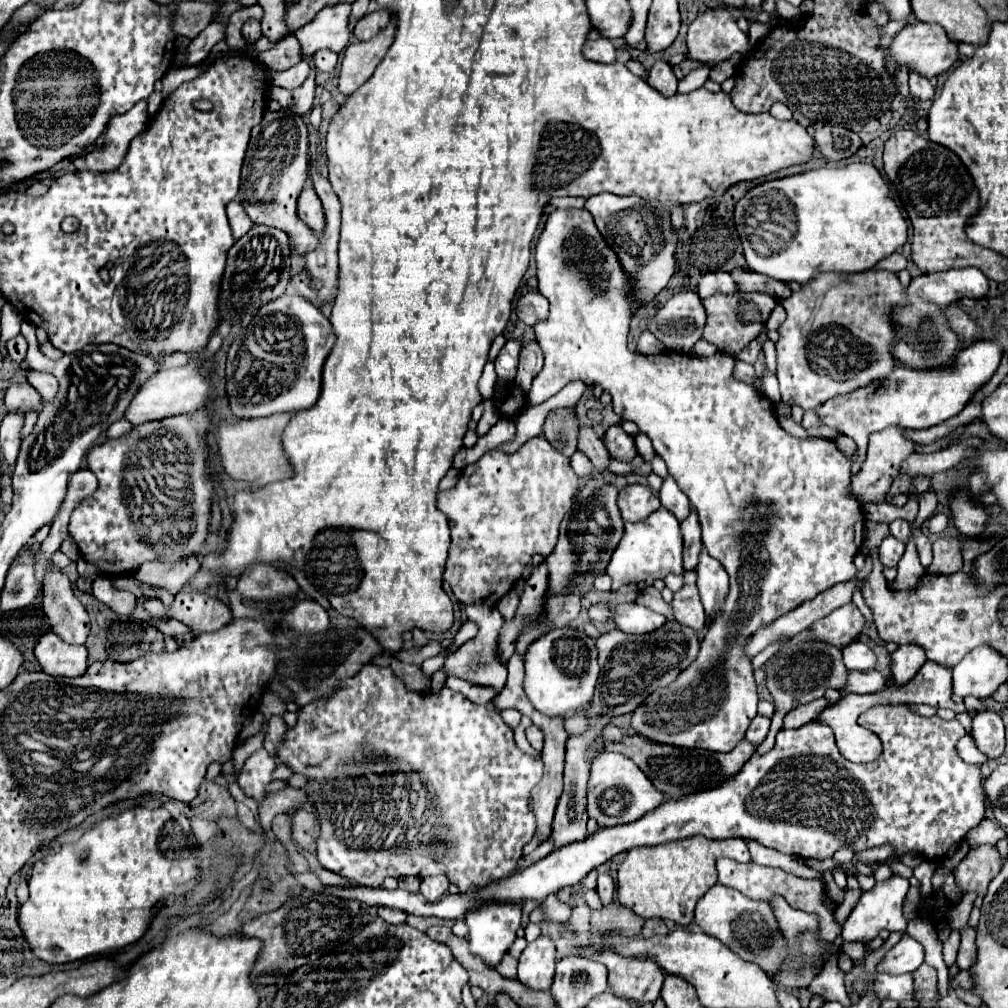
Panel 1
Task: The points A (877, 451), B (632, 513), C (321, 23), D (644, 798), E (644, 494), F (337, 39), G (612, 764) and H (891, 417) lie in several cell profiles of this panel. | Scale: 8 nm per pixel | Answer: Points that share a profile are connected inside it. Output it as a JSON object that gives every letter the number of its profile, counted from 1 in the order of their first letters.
{"A":1,"B":2,"C":3,"D":4,"E":2,"F":3,"G":4,"H":5}

